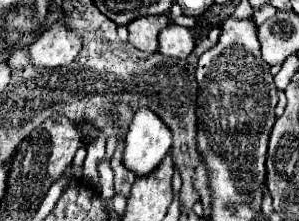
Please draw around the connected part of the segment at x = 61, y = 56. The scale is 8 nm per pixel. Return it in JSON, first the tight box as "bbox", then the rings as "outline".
{"bbox":[29,23,83,67],"outline":[[[53,23],[49,25],[37,41],[31,45],[29,55],[35,67],[63,67],[71,63],[83,47],[83,39],[69,25]]]}

